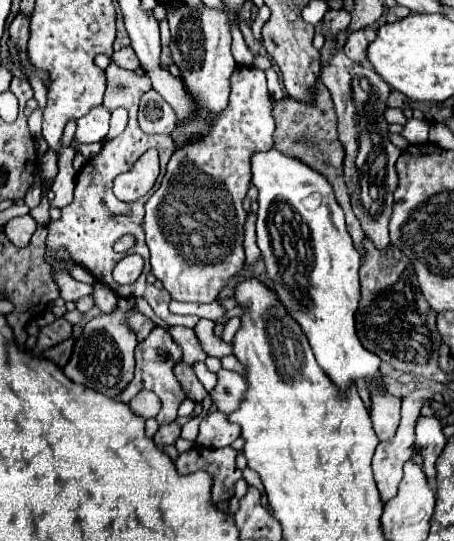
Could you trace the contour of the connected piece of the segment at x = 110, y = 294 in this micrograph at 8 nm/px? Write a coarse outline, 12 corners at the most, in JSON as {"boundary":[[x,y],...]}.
{"boundary":[[94,282],[90,296],[102,312],[114,308],[116,294],[104,282]]}

